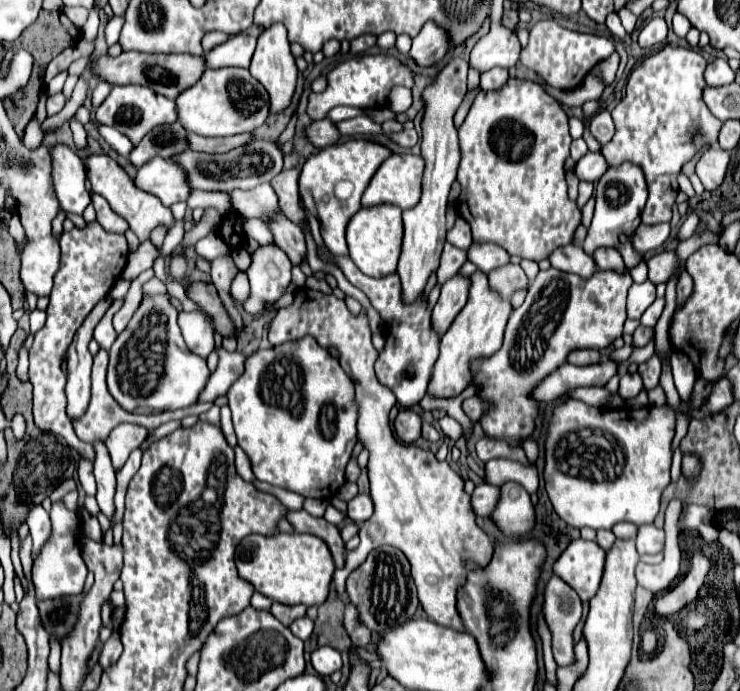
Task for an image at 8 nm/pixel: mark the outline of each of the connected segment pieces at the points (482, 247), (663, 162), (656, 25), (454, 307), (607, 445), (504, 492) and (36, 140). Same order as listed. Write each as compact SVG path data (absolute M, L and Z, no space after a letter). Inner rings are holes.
M473 242L467 250L467 260L477 264L483 272L491 272L493 268L499 268L501 264L509 264L509 254L497 244L477 244Z
M665 46L631 72L627 96L611 112L615 120L615 136L605 144L601 154L613 166L629 160L643 168L649 184L649 200L641 214L643 224L671 220L681 166L701 148L717 146L717 128L721 128L723 122L717 120L701 100L705 66L707 62L699 52Z
M651 18L639 32L639 46L651 48L663 44L667 38L667 22L665 18Z
M455 274L453 278L449 278L443 284L441 296L433 308L433 326L437 328L439 334L447 332L447 328L451 326L455 316L465 306L467 296L469 296L469 288L471 288L469 276L461 276L461 274Z
M567 398L553 408L545 438L545 490L557 516L573 528L613 528L617 522L651 524L659 512L661 492L669 484L671 442L675 436L677 414L667 406L645 408L595 408L581 400Z
M505 482L501 486L499 502L491 512L491 520L505 538L525 538L535 528L535 508L529 494L519 484Z
M33 118L29 122L29 126L25 128L25 136L23 136L23 142L29 150L35 150L41 146L41 140L43 140L43 132L41 132L41 124Z

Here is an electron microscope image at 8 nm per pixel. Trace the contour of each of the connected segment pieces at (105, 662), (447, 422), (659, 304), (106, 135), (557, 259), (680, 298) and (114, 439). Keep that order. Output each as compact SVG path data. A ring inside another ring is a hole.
M113 632L111 638L103 644L101 658L99 658L101 666L107 668L107 666L115 664L119 660L119 656L121 656L121 650L123 650L123 646L121 646L121 640L119 640L119 632Z
M445 416L438 421L442 431L455 442L464 436L463 429L458 429L458 422L450 416Z
M657 298L657 300L645 310L645 314L641 316L641 324L643 324L643 326L649 326L649 328L655 328L655 324L657 324L663 308L665 308L665 298Z
M97 126L97 130L99 130L101 138L103 138L119 156L127 156L127 154L133 150L131 140L129 140L127 136L123 136L123 134L119 134L115 128L111 128L111 126Z
M567 244L565 248L557 248L549 256L549 262L553 268L561 272L573 272L583 278L589 278L597 270L593 264L593 258L585 254L585 250L579 244Z
M683 272L677 282L677 306L685 304L685 300L691 296L691 290L693 290L693 280L687 272Z
M119 424L117 428L113 428L113 432L105 440L109 456L113 460L113 468L123 468L131 450L141 446L147 434L149 434L147 428L135 424Z

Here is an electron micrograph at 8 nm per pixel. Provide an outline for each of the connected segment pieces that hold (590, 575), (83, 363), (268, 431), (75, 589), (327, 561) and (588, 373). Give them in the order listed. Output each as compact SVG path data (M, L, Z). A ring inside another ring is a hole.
M577 538L555 560L553 572L565 580L583 602L587 602L599 588L603 564L605 550L597 542Z
M107 294L103 300L99 300L77 330L77 336L73 338L69 350L67 350L67 414L69 418L77 418L85 414L85 408L89 404L91 396L91 364L93 356L87 350L89 340L93 338L93 328L103 318L103 314L113 304L111 294Z
M311 336L247 356L245 370L227 390L227 398L239 446L249 456L255 478L297 492L303 498L331 500L345 484L345 466L357 444L359 408L353 388L353 380L343 372L339 360L329 356Z
M63 500L53 502L51 508L51 538L45 542L37 558L33 560L31 568L31 582L35 586L35 596L37 600L47 600L47 598L57 598L57 596L71 596L79 594L85 584L87 576L87 566L81 558L81 546L77 538L77 528L81 526L81 518L77 512L71 512L65 508Z
M277 532L271 536L251 534L241 540L235 548L235 564L239 578L253 584L263 596L281 604L321 604L327 598L329 584L335 572L333 558L329 556L327 544L311 534L285 534Z
M599 362L589 366L573 366L573 364L561 364L557 370L553 370L549 376L545 376L533 390L531 398L539 402L551 402L555 398L565 396L567 388L579 388L579 386L605 386L611 376L617 374L619 364L617 362Z

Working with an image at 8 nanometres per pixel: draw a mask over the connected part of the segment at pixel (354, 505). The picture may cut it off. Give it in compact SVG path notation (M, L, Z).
M357 494L353 500L349 500L349 506L347 506L347 516L349 516L349 520L361 524L361 522L365 522L371 514L373 514L373 502L371 502L369 496Z

